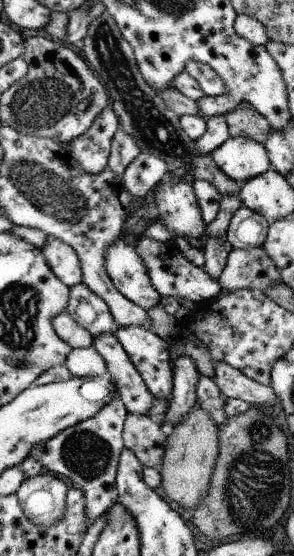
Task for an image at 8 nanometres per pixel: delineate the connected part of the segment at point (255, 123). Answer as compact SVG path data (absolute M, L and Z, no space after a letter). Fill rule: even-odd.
M234 108L225 115L228 131L231 136L242 136L252 138L263 144L270 137L268 119L256 110Z

